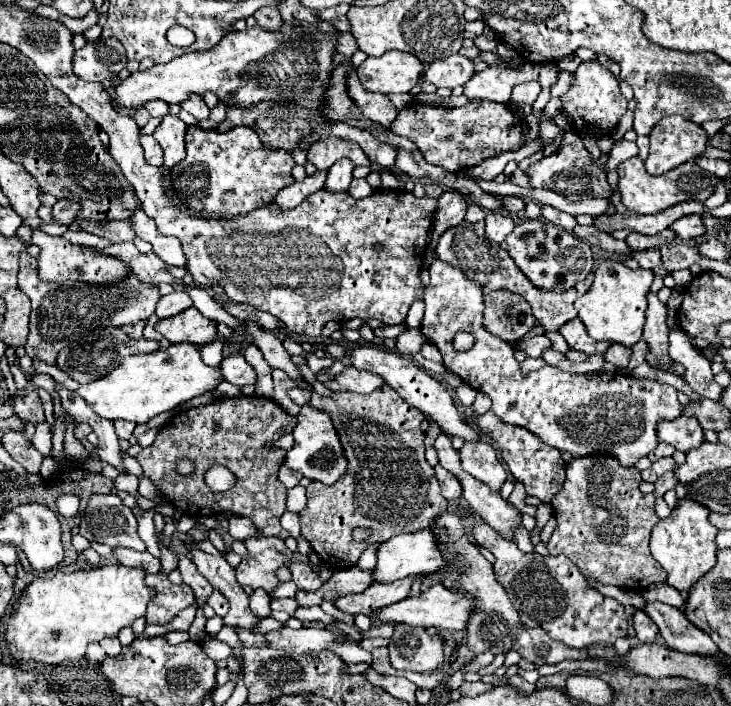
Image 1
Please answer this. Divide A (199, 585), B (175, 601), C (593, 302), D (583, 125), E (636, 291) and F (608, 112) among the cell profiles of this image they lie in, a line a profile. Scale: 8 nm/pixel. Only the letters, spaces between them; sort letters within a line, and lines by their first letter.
A
B
C E
D F

